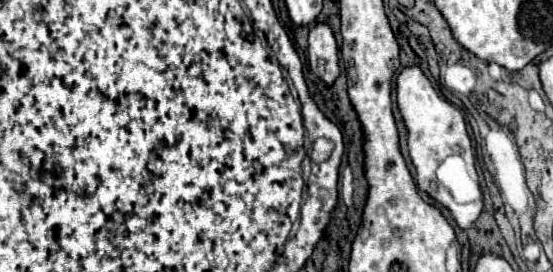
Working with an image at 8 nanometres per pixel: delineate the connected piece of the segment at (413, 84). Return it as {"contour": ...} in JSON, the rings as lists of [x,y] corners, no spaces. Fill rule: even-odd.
{"contour":[[[418,65],[404,67],[402,73],[398,75],[398,79],[396,79],[396,101],[398,101],[398,109],[400,109],[400,113],[404,117],[404,123],[406,123],[406,129],[408,129],[408,153],[410,153],[410,159],[416,167],[418,187],[422,191],[426,191],[432,199],[442,203],[446,209],[450,209],[450,213],[456,219],[460,229],[468,229],[478,219],[478,215],[482,213],[484,203],[482,203],[482,195],[480,195],[478,175],[476,175],[476,169],[474,169],[472,141],[468,137],[466,121],[464,121],[462,113],[456,107],[452,107],[444,97],[440,97],[440,93],[436,93],[436,89],[432,87],[432,83],[428,81],[428,77],[422,73],[422,69]],[[454,153],[464,157],[464,161],[468,165],[468,173],[470,173],[470,179],[464,181],[460,191],[478,193],[468,203],[456,203],[456,199],[450,195],[450,191],[436,177],[436,167],[448,155],[454,155]]]}

